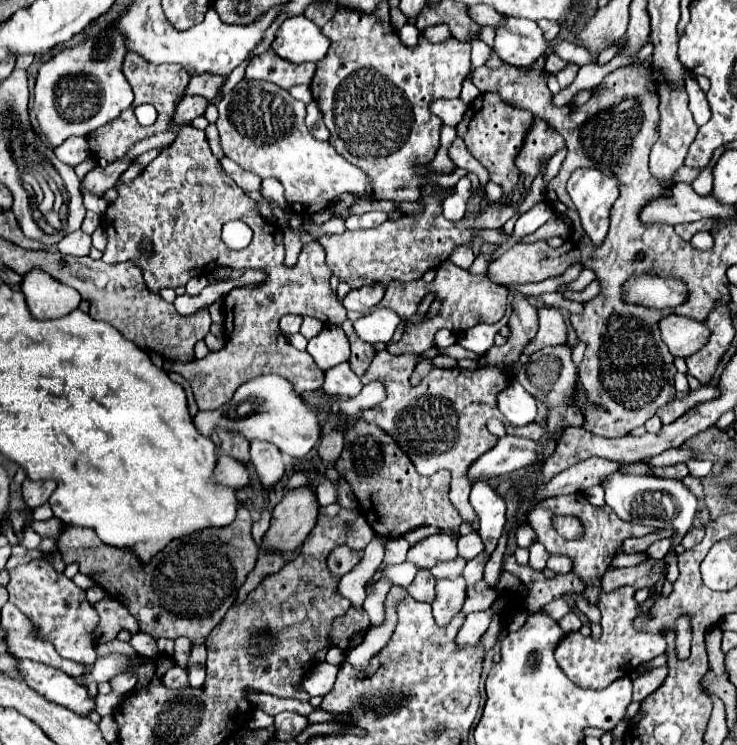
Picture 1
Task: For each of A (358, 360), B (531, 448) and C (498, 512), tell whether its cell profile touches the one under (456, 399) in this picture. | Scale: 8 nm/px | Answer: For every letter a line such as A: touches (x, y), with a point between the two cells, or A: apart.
A: touches (370, 364)
B: touches (476, 459)
C: touches (471, 505)

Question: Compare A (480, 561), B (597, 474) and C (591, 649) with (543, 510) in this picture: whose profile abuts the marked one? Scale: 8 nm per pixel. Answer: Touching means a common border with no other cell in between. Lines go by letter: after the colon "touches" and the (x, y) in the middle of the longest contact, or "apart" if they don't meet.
A: apart
B: touches (561, 494)
C: touches (598, 598)

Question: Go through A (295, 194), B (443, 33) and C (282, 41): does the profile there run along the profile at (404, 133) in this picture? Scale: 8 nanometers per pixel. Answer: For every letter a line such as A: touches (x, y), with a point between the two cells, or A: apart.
A: touches (353, 164)
B: touches (435, 43)
C: touches (327, 49)

